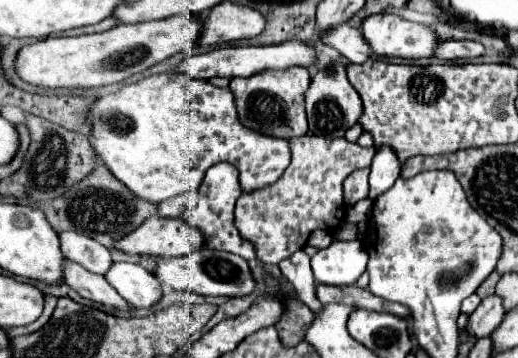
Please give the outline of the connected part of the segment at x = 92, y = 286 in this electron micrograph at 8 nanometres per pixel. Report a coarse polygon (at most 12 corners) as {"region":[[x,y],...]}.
{"region":[[65,260],[65,284],[91,302],[121,312],[129,302],[105,280]]}

